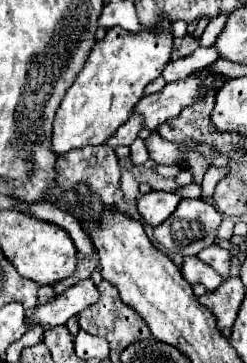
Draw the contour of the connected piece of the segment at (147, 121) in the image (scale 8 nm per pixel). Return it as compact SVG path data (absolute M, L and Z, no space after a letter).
M213 74L189 76L185 80L167 84L161 92L139 100L133 114L139 114L143 118L143 128L155 130L159 124L177 118L185 106L199 100L203 92L211 86L211 78Z

